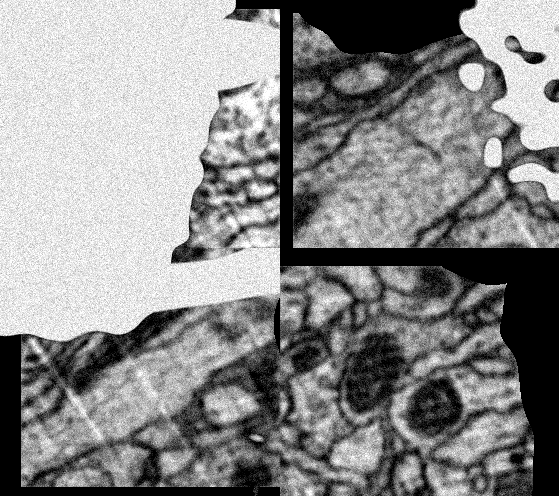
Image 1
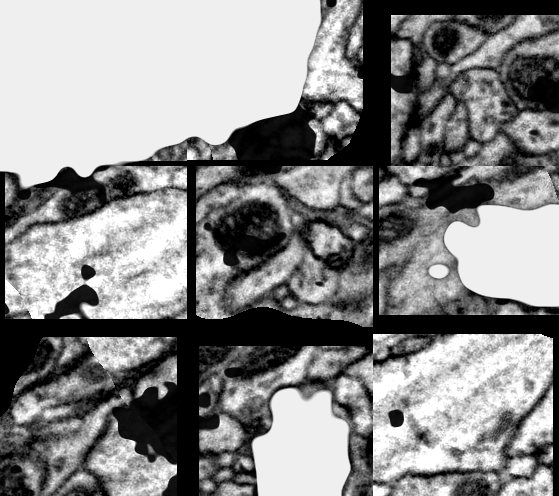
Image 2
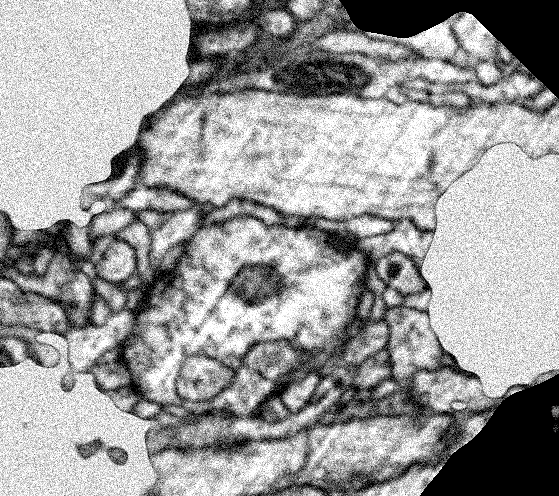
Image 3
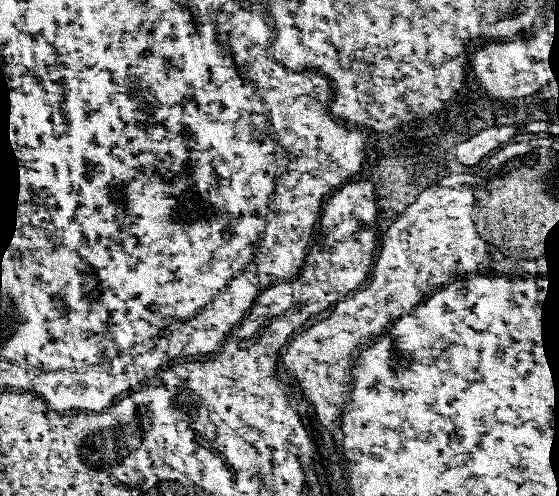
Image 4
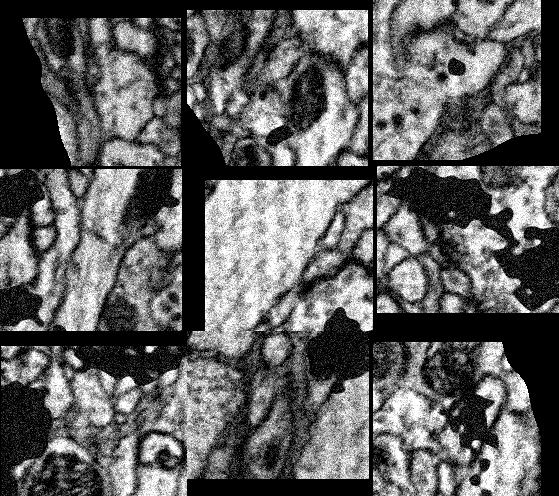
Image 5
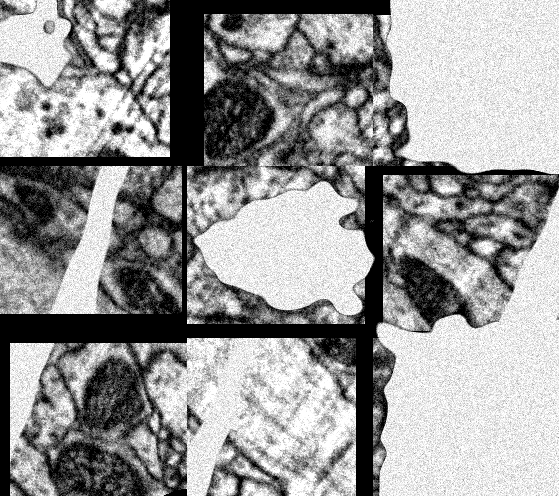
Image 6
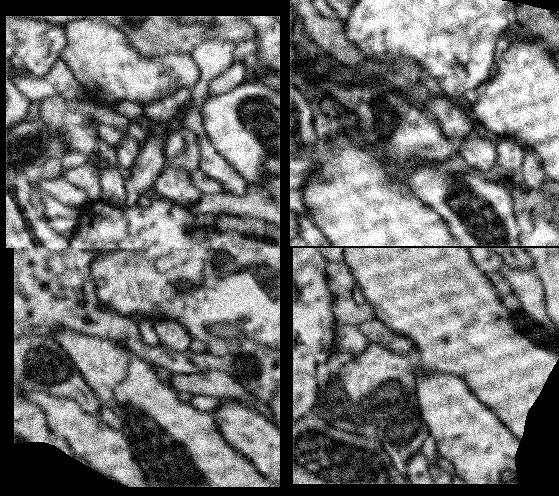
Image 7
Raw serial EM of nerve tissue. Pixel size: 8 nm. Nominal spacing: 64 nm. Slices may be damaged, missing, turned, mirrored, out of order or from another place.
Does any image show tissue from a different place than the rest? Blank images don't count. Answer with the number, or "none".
4

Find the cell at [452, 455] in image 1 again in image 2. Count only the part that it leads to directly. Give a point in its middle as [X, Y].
[251, 286]

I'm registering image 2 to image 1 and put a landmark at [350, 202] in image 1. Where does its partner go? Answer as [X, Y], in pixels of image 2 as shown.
[112, 256]

